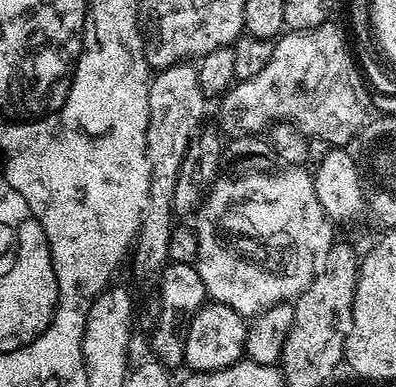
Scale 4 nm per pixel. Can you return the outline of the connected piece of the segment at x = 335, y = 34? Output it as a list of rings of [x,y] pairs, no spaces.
[[[329,20],[311,29],[283,32],[274,41],[272,59],[268,59],[264,71],[260,71],[260,75],[252,75],[252,79],[238,81],[230,86],[221,98],[217,122],[227,138],[252,137],[269,130],[275,123],[294,125],[307,138],[327,140],[332,147],[349,146],[349,141],[361,134],[371,116],[370,101],[366,98],[368,85],[360,72],[355,54],[350,54],[346,46],[345,35],[334,24],[333,20]]]

